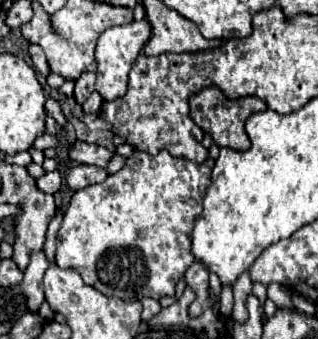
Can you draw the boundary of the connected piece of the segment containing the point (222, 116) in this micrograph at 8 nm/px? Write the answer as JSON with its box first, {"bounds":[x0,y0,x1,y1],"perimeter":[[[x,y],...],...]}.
{"bounds":[190,86,266,150],"perimeter":[[[216,86],[202,88],[198,94],[190,96],[190,118],[206,134],[210,134],[214,144],[220,146],[220,148],[226,146],[226,148],[232,148],[232,150],[248,150],[250,148],[250,138],[248,138],[248,134],[244,130],[244,122],[246,122],[246,118],[250,114],[262,112],[262,110],[266,110],[266,104],[258,96],[244,96],[244,98],[230,100]]]}

